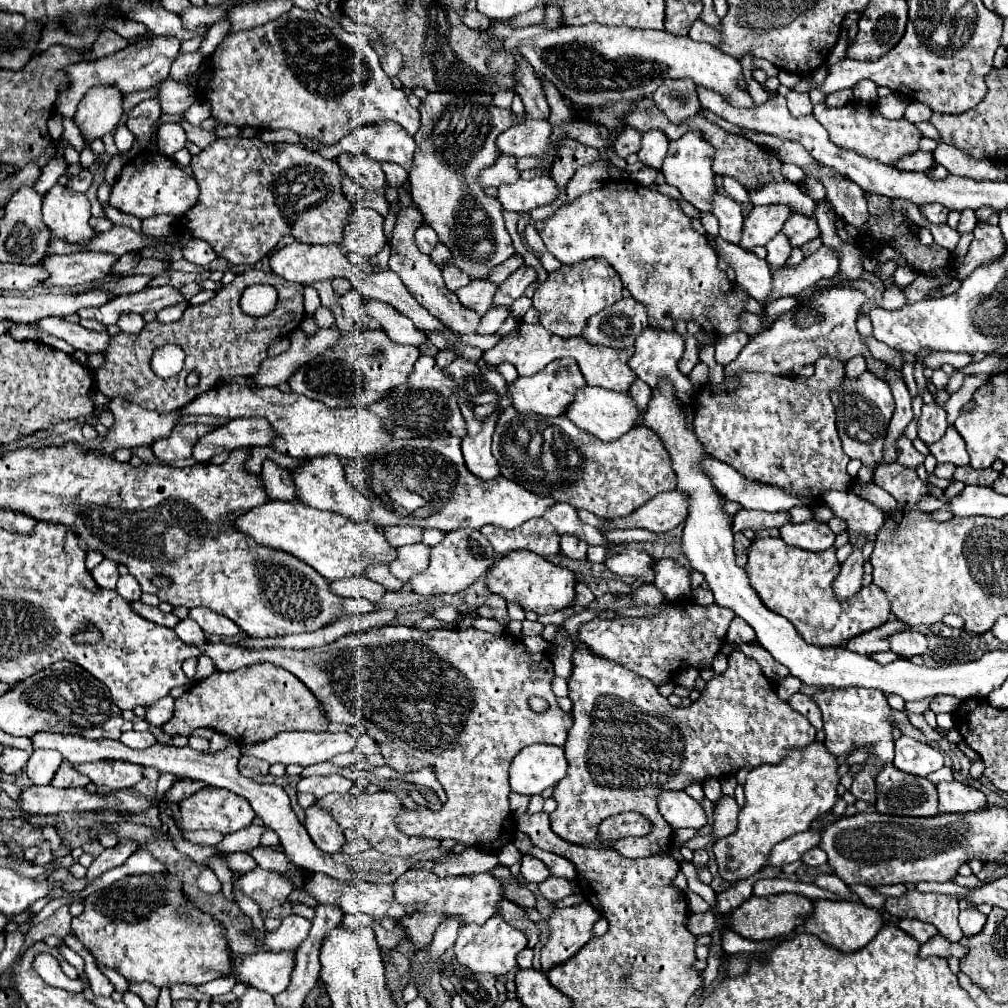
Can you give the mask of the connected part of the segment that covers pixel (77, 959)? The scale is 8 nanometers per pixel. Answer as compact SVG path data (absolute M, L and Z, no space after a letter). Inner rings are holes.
M60 945L59 953L78 971L78 977L82 979L84 988L90 987L88 977L84 974L84 960L75 951L66 945Z

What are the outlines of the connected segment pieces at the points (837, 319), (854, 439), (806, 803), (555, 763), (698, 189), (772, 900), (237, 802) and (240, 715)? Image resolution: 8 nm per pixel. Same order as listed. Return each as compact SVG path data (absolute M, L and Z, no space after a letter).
M828 287L820 289L812 295L812 299L804 301L804 307L812 307L820 313L822 321L814 323L812 327L796 327L790 313L784 313L776 323L758 335L750 339L750 343L740 351L740 355L734 359L734 363L726 365L726 383L724 389L736 389L736 373L738 371L766 371L776 375L798 375L798 371L804 365L816 363L822 355L834 355L838 359L852 359L854 355L866 357L867 368L876 373L885 371L889 365L886 362L875 359L870 355L868 347L862 343L858 331L856 331L856 317L860 315L862 305L866 303L866 295L858 289L850 287Z
M870 371L860 377L842 379L840 391L830 391L830 399L836 407L836 427L840 431L842 449L850 459L860 459L864 465L876 465L882 461L882 443L894 411L894 399L890 385Z
M812 743L802 751L790 751L778 765L760 765L758 769L752 769L744 783L746 803L740 811L738 831L716 841L712 847L720 877L730 883L752 877L766 867L776 843L806 831L814 819L828 813L838 797L836 787L840 779L836 769L836 757L830 755L822 743Z
M528 745L510 765L510 787L522 795L538 795L566 777L568 761L558 745Z
M688 131L680 139L670 141L662 173L666 177L668 185L674 185L680 189L682 197L692 203L698 211L710 211L710 199L716 193L714 189L714 171L712 171L712 161L714 161L716 149L704 139L700 131Z
M780 893L780 895L772 895L772 897L752 895L750 899L746 899L740 907L736 907L726 917L726 927L744 939L750 939L750 941L776 939L782 935L790 935L798 927L798 923L804 921L804 917L810 911L812 911L812 901L802 895L792 895L792 893Z
M206 785L202 791L194 793L190 799L184 799L180 803L180 817L176 821L178 829L180 831L194 831L194 829L214 829L214 831L220 831L224 835L228 833L234 833L238 829L244 829L252 823L254 819L254 811L250 807L250 803L246 803L246 799L242 799L240 795L228 791L228 789L222 789L222 787L210 787Z
M258 663L230 673L216 671L210 677L196 681L176 699L176 713L162 729L168 735L190 735L196 727L224 731L238 743L256 743L282 731L326 731L328 719L320 711L318 699L300 679L276 665Z

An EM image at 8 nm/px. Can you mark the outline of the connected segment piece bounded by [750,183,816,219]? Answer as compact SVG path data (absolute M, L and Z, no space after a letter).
M770 183L758 191L750 191L750 201L754 205L786 205L794 213L806 217L816 217L816 203L794 183Z

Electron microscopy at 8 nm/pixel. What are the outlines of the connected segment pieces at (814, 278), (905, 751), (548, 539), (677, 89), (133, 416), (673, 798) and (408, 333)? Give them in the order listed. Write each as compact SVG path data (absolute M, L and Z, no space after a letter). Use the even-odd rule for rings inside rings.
M820 247L816 253L808 255L800 265L782 267L772 275L772 293L762 303L762 307L786 295L800 295L804 289L818 283L820 279L832 279L836 271L838 255L828 247Z
M902 735L896 741L896 757L894 757L896 769L910 775L926 777L928 773L940 769L942 765L944 765L944 755L936 751L932 745L918 743L906 735Z
M530 519L516 529L484 525L480 533L490 541L496 555L506 555L514 549L528 549L542 557L560 553L560 535L548 523L542 523L542 519Z
M666 79L652 95L652 101L676 125L698 115L702 109L696 83L690 83L690 79Z
M110 399L108 407L114 413L114 425L106 435L106 443L98 447L102 453L114 453L118 447L150 445L154 439L170 435L180 417L176 411L156 413L124 399Z
M662 791L658 795L660 815L674 827L694 827L706 825L706 813L700 801L692 799L686 791Z
M364 299L364 307L368 315L382 325L382 329L388 333L392 341L402 345L416 345L416 347L426 343L428 335L422 335L422 331L418 331L410 319L400 315L388 303L376 301L376 299Z

